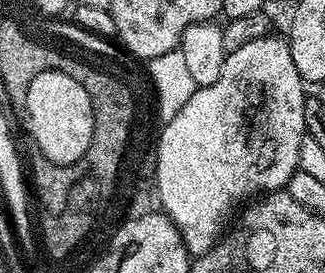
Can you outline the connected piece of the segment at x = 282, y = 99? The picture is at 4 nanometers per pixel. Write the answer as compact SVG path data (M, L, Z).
M274 32L265 34L260 40L252 40L251 43L244 44L244 48L236 48L229 51L224 64L220 68L220 80L216 80L210 86L197 87L194 95L188 100L188 104L184 104L184 108L180 108L180 112L176 112L176 116L165 123L166 127L163 128L162 135L160 133L157 135L156 183L158 185L160 206L176 224L176 228L182 237L182 243L185 244L186 251L191 256L207 254L217 244L219 238L222 237L224 231L227 229L228 223L231 221L230 213L234 209L237 211L243 203L253 199L255 196L262 196L267 192L285 188L290 177L300 169L298 165L300 148L302 147L302 142L308 136L306 125L304 124L304 104L308 97L308 91L306 91L307 87L302 81L300 72L296 72L296 63L292 61L289 41L285 37L277 38L276 34Z

